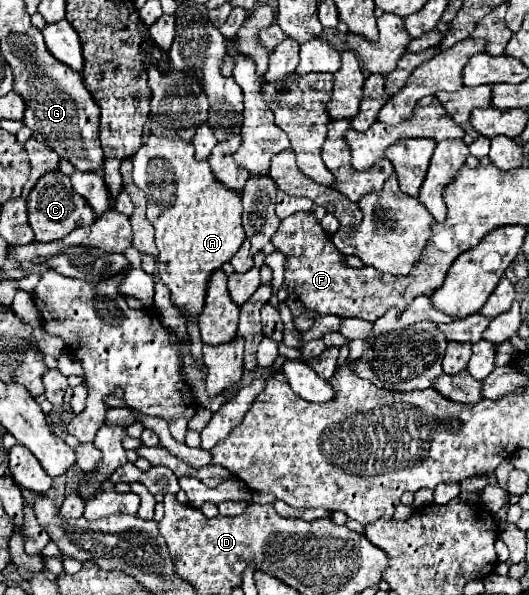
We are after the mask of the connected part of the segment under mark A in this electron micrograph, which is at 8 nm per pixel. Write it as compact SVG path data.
M147 135L143 147L133 155L133 181L147 195L147 219L155 227L155 243L159 247L157 273L159 279L171 289L171 299L177 307L197 317L203 307L205 287L209 273L219 269L225 261L237 253L245 239L241 225L241 195L221 183L207 163L207 159L197 159L193 153L193 143L181 137L161 137Z

